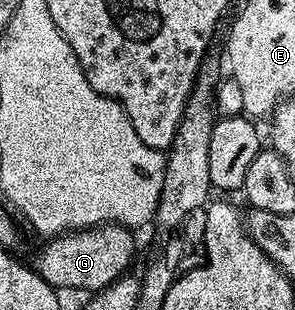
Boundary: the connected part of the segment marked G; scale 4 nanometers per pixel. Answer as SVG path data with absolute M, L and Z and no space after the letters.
M103 224L92 226L88 230L76 230L69 234L59 234L58 237L43 241L42 251L38 254L36 269L38 275L45 282L57 288L59 291L65 290L90 290L86 292L97 292L103 290L110 282L121 278L123 274L131 269L130 257L134 254L134 238L129 229L117 224Z

